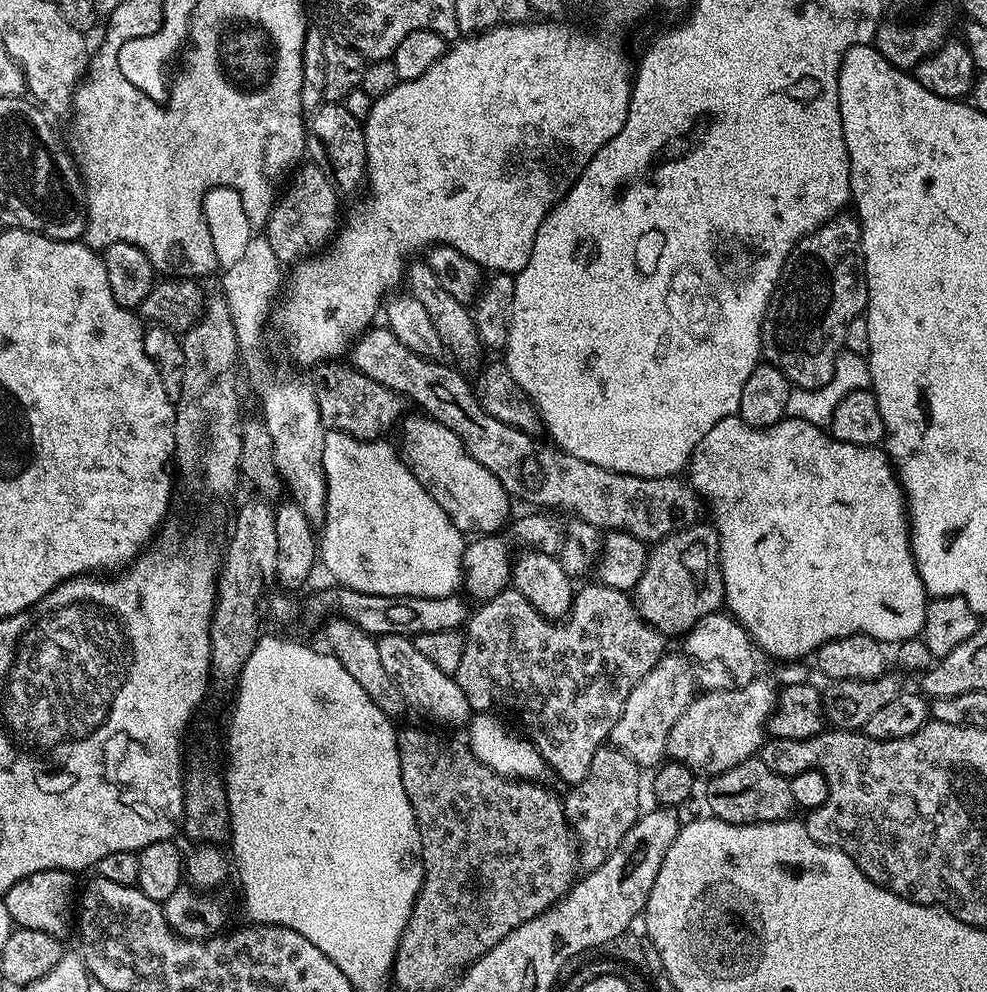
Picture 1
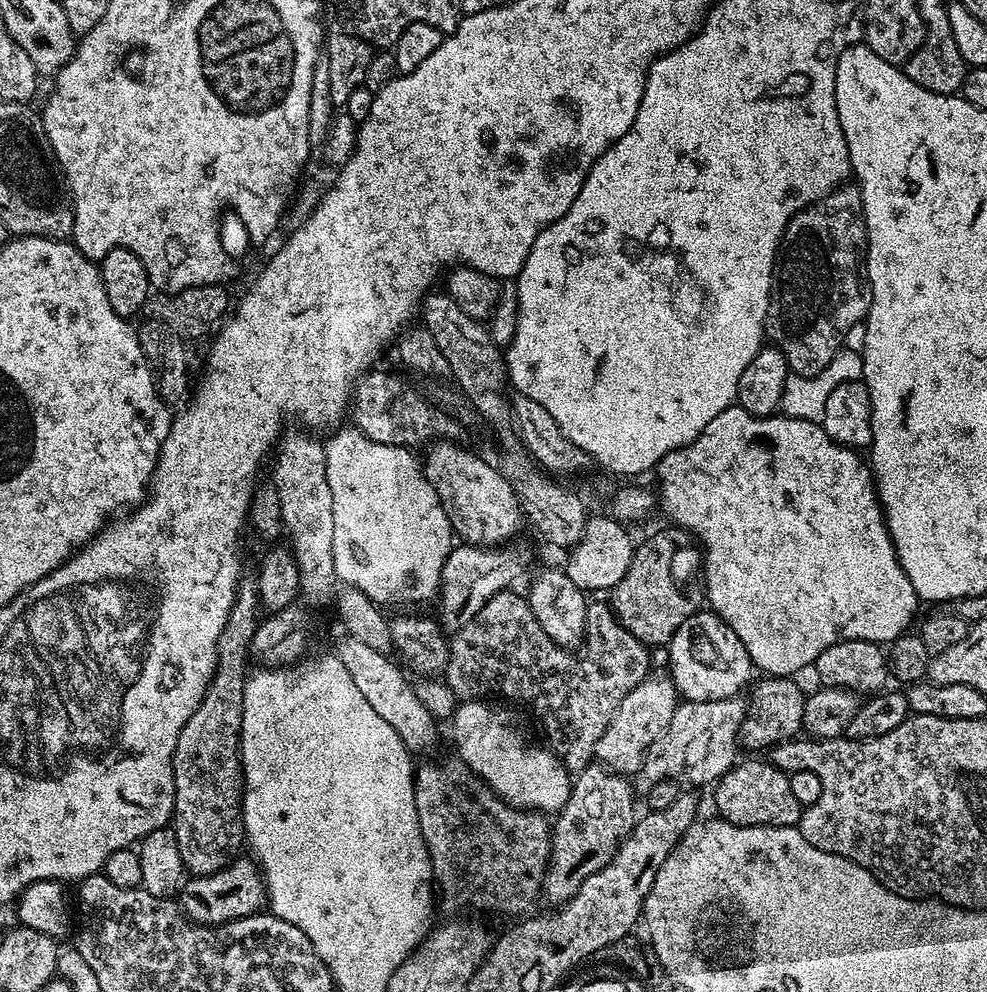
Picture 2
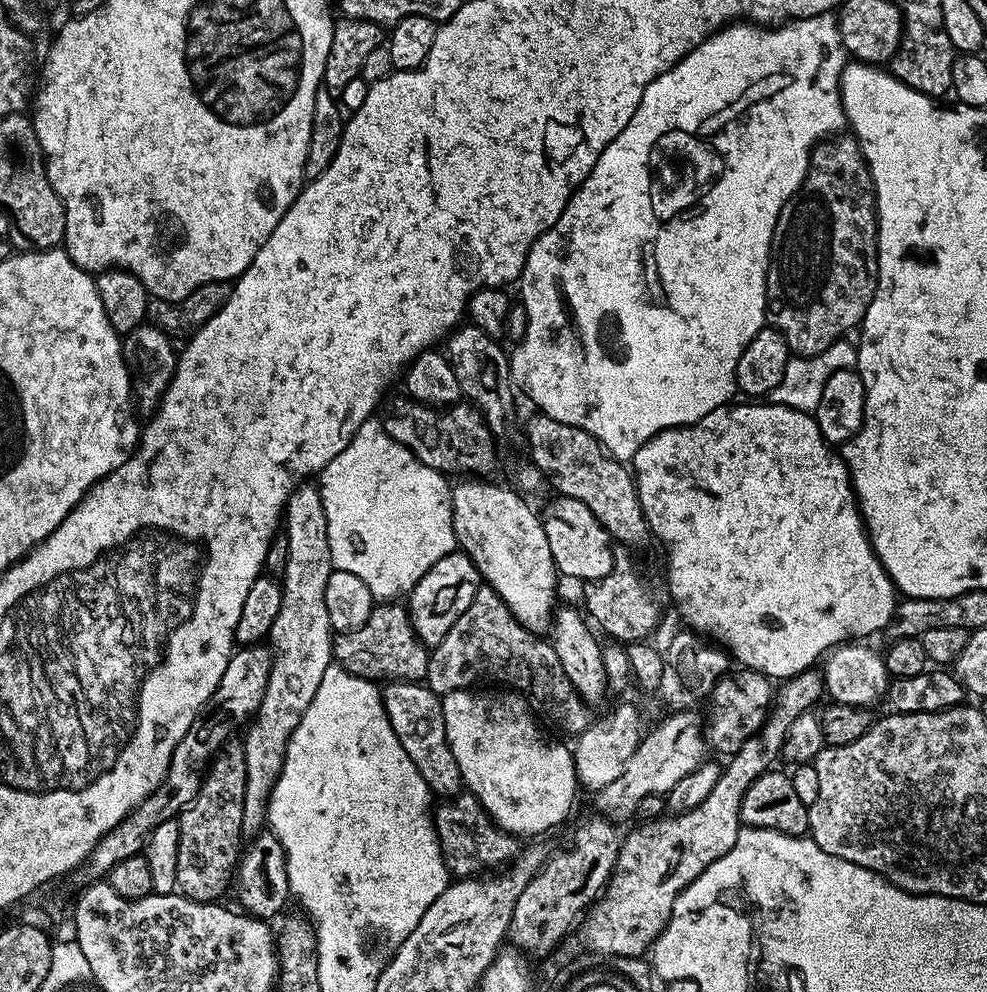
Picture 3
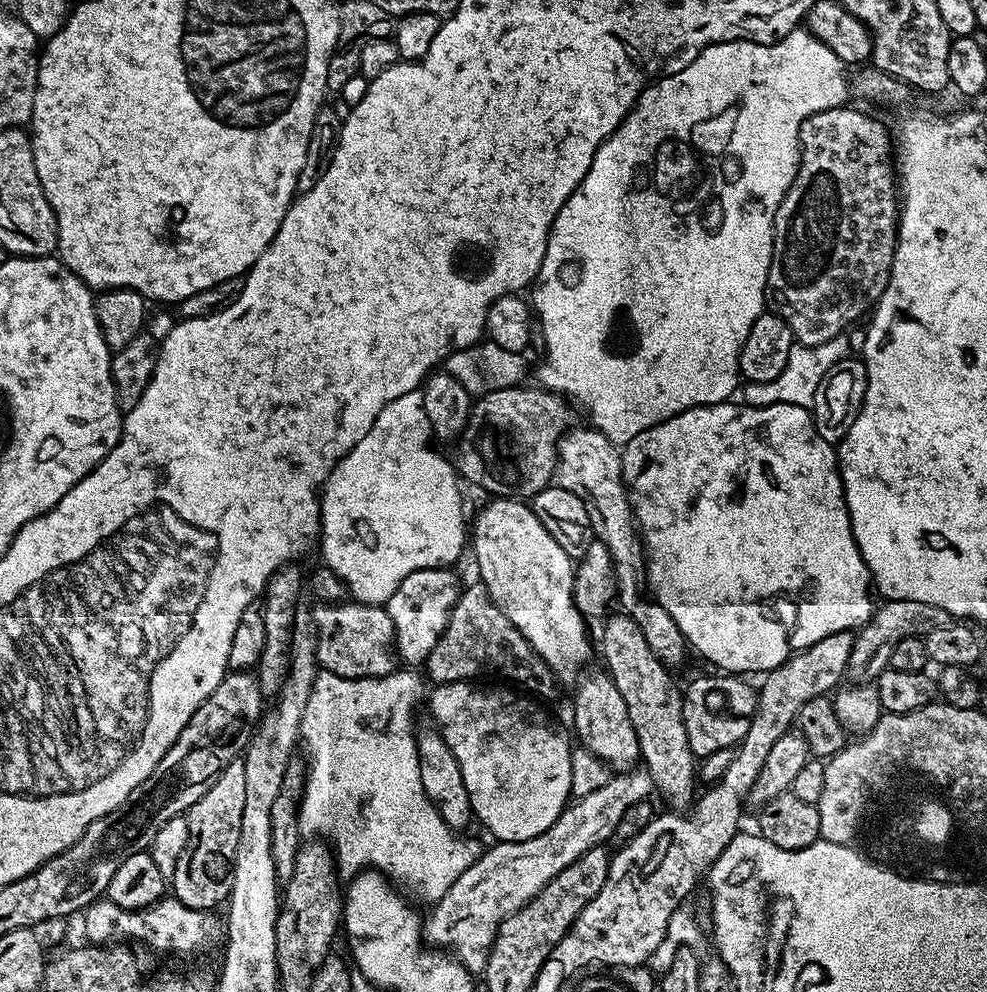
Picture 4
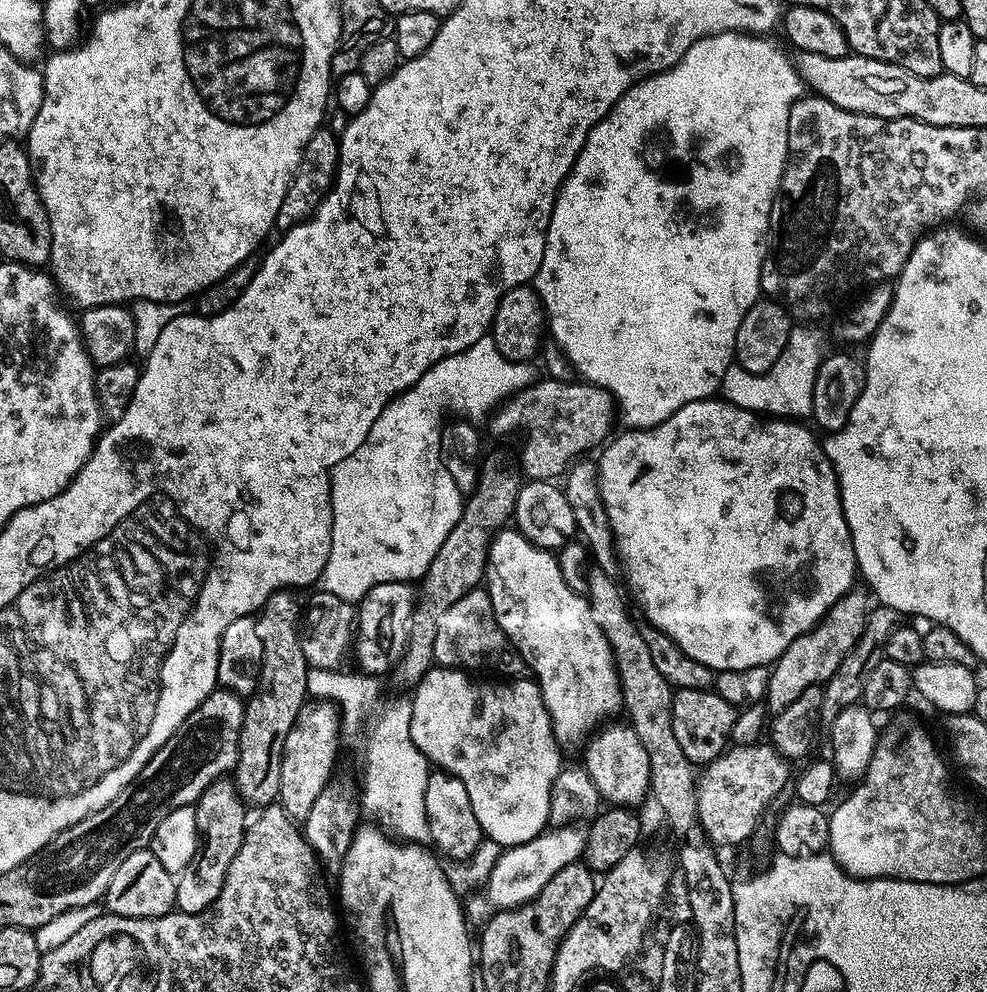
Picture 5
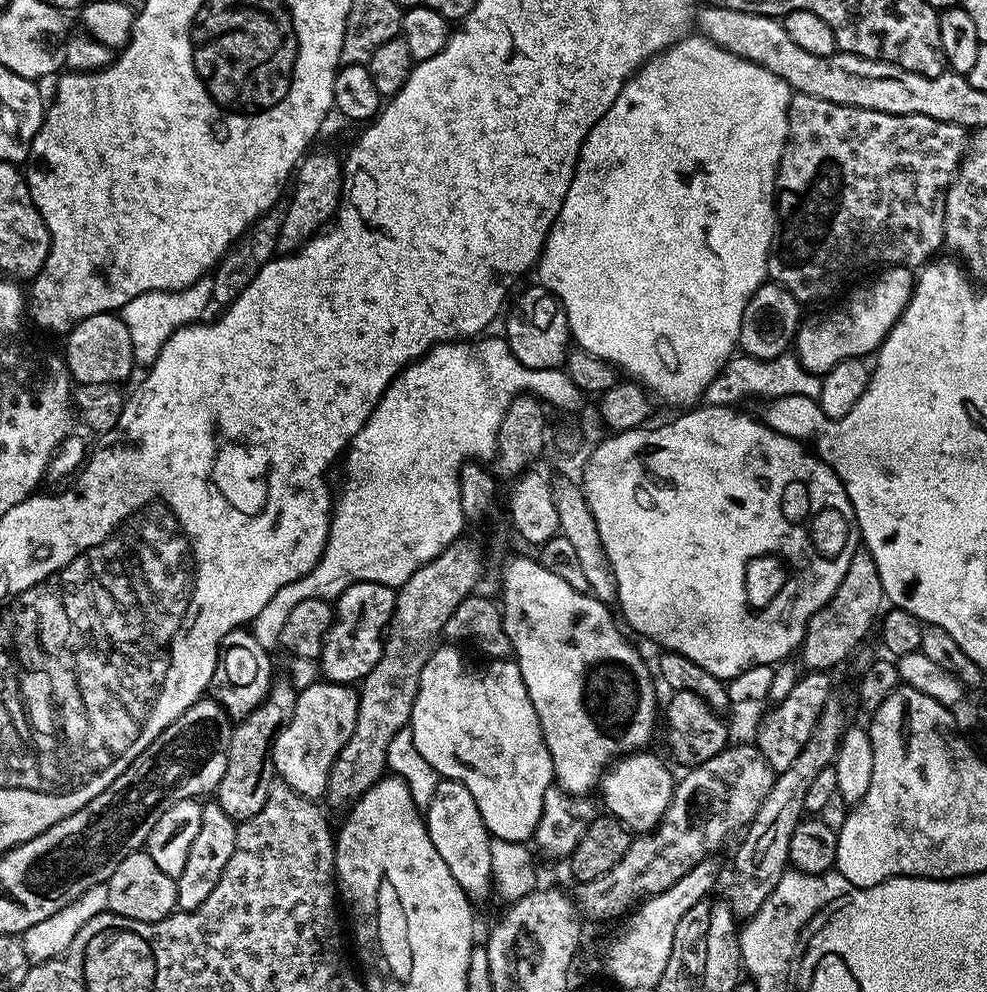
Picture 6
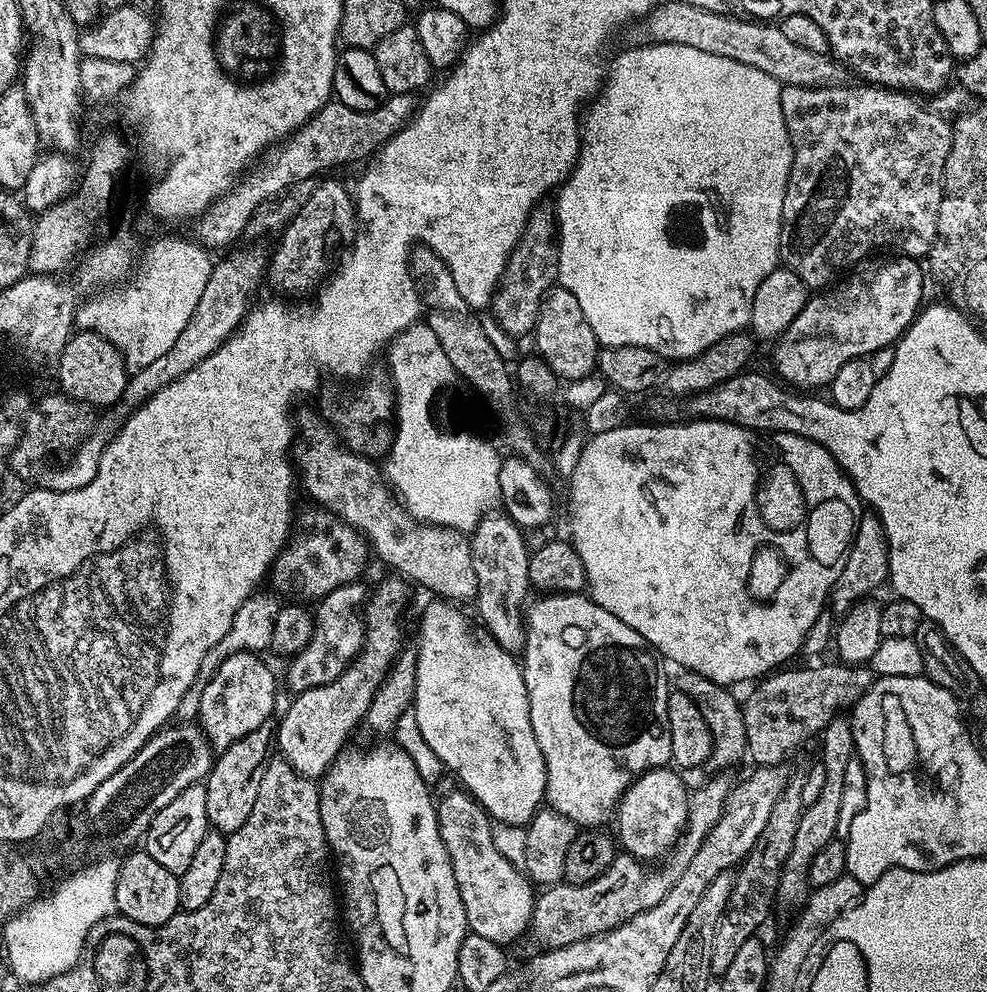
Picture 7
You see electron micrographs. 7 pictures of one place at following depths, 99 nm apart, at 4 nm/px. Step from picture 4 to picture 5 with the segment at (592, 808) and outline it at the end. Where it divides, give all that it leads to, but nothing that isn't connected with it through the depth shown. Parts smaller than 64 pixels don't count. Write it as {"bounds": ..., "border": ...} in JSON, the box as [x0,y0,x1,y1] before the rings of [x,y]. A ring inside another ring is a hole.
{"bounds":[466,824,587,921],"border":[[[575,824],[552,826],[535,836],[530,842],[522,842],[513,848],[505,848],[500,853],[498,862],[494,862],[494,870],[490,870],[488,879],[482,885],[484,896],[476,896],[467,901],[466,916],[469,921],[487,921],[494,910],[518,908],[521,904],[532,900],[566,866],[577,863],[584,855],[587,831]]]}

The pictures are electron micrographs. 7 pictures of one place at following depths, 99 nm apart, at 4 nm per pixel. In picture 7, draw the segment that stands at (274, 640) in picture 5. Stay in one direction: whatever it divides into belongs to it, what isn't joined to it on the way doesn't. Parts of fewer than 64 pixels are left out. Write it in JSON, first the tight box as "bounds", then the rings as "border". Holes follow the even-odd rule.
{"bounds":[204,722,277,834],"border":[[[272,722],[258,726],[258,730],[250,730],[246,738],[238,738],[215,757],[212,771],[204,784],[206,818],[215,831],[225,834],[237,832],[246,818],[250,818],[250,810],[254,810],[254,801],[258,799],[262,774],[266,774],[266,766],[274,756],[276,730],[277,725]]]}

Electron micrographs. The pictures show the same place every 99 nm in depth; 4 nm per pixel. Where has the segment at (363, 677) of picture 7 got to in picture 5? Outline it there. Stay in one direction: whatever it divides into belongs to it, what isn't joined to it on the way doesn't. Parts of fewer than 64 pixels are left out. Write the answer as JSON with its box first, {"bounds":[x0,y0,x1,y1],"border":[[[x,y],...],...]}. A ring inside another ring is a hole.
{"bounds":[278,699,342,822],"border":[[[313,699],[302,706],[290,734],[286,734],[286,746],[280,763],[280,795],[278,803],[292,820],[303,822],[310,814],[310,806],[318,794],[333,779],[332,767],[336,764],[336,751],[342,737],[342,717],[339,707],[331,700]]]}

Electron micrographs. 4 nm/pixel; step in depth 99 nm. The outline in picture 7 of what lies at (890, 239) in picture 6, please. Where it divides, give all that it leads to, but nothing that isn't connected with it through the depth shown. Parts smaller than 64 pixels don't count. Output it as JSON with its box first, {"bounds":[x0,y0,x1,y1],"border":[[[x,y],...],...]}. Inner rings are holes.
{"bounds":[780,84,952,290],"border":[[[785,84],[780,89],[782,118],[786,122],[786,130],[792,143],[792,169],[786,186],[786,198],[782,202],[780,259],[783,267],[798,274],[798,278],[802,278],[802,282],[810,290],[827,289],[841,274],[855,269],[861,262],[869,259],[873,254],[879,253],[876,252],[879,248],[889,248],[889,253],[892,254],[924,258],[931,252],[936,241],[938,210],[942,206],[944,197],[944,167],[952,145],[952,124],[945,117],[932,111],[931,107],[924,105],[923,108],[914,101],[917,99],[902,90],[864,84],[858,86],[860,87],[848,88],[849,86],[844,84],[834,84],[830,88],[807,88],[806,86]]]}

